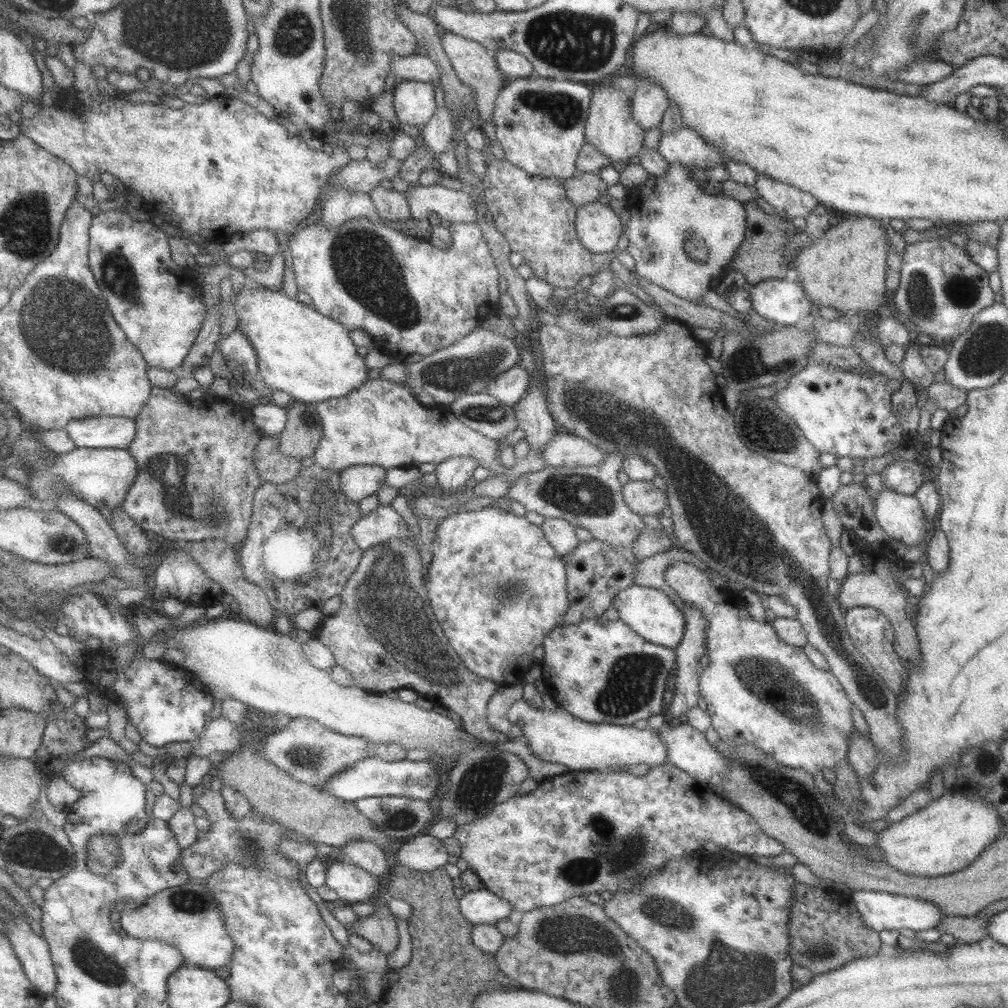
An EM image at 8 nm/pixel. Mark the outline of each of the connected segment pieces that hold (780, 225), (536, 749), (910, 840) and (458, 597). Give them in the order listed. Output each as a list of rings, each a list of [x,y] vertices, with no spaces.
[[[755,201],[744,202],[742,205],[746,216],[745,236],[739,245],[739,252],[730,260],[728,269],[740,272],[748,287],[757,284],[759,280],[783,279],[788,269],[782,252],[786,242],[799,229],[793,227],[790,220],[766,214]]]
[[[524,698],[518,700],[510,710],[509,718],[511,724],[517,724],[522,719],[524,722],[524,736],[529,739],[529,746],[533,754],[547,763],[563,764],[570,771],[596,771],[596,769],[606,771],[613,766],[626,768],[631,765],[645,764],[652,767],[667,763],[667,748],[657,732],[653,732],[648,727],[637,729],[632,725],[619,726],[603,723],[585,722],[581,718],[575,718],[567,709],[557,705],[556,709],[544,709],[533,706]]]
[[[944,792],[928,806],[877,831],[876,843],[883,854],[882,862],[893,870],[913,876],[941,876],[964,869],[998,837],[1005,821],[980,798]]]
[[[488,506],[483,510],[476,511],[459,511],[440,522],[440,528],[437,529],[436,539],[432,542],[432,560],[428,566],[428,572],[424,581],[428,587],[428,595],[432,601],[432,607],[435,610],[436,617],[439,619],[441,626],[450,638],[453,648],[464,659],[465,664],[475,674],[481,675],[483,678],[492,679],[500,686],[519,684],[523,681],[523,676],[529,672],[529,668],[537,663],[535,659],[535,650],[537,646],[541,646],[553,629],[564,625],[565,615],[569,612],[571,606],[569,589],[568,589],[568,570],[567,564],[563,561],[548,539],[548,535],[544,533],[541,525],[531,524],[524,516],[517,516],[515,513],[505,511],[501,508]]]

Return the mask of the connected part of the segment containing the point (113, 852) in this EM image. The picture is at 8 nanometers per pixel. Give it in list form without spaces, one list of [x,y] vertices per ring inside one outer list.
[[[93,837],[88,846],[88,867],[97,874],[110,874],[121,858],[122,842],[119,837]]]

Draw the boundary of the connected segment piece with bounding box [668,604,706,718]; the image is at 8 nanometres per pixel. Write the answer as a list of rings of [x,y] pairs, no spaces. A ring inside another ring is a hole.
[[[683,605],[685,626],[679,644],[674,648],[676,654],[675,690],[669,703],[671,717],[678,718],[683,712],[693,708],[699,700],[698,675],[701,656],[705,656],[703,615],[690,606]]]

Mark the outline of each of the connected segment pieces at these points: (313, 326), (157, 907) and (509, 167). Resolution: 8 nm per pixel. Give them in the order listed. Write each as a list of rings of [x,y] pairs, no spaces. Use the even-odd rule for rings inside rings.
[[[262,285],[256,290],[243,288],[232,296],[232,304],[239,331],[245,332],[256,348],[260,374],[271,388],[282,390],[300,402],[323,403],[347,396],[369,381],[366,357],[359,356],[351,332],[314,307]]]
[[[191,880],[183,886],[172,887],[151,898],[147,905],[136,908],[126,908],[117,917],[118,926],[122,927],[126,934],[141,940],[157,939],[176,946],[184,955],[186,964],[201,965],[207,969],[216,969],[230,964],[233,953],[236,950],[236,942],[228,933],[223,914],[220,914],[220,907],[213,898],[213,893],[204,881]]]
[[[489,156],[488,160],[488,173],[483,180],[483,195],[486,206],[493,216],[494,224],[510,242],[514,252],[522,255],[523,263],[532,269],[534,277],[549,282],[553,287],[572,291],[585,276],[589,276],[593,271],[592,251],[581,242],[576,229],[578,206],[568,195],[562,181],[529,174],[505,157],[495,159]]]

